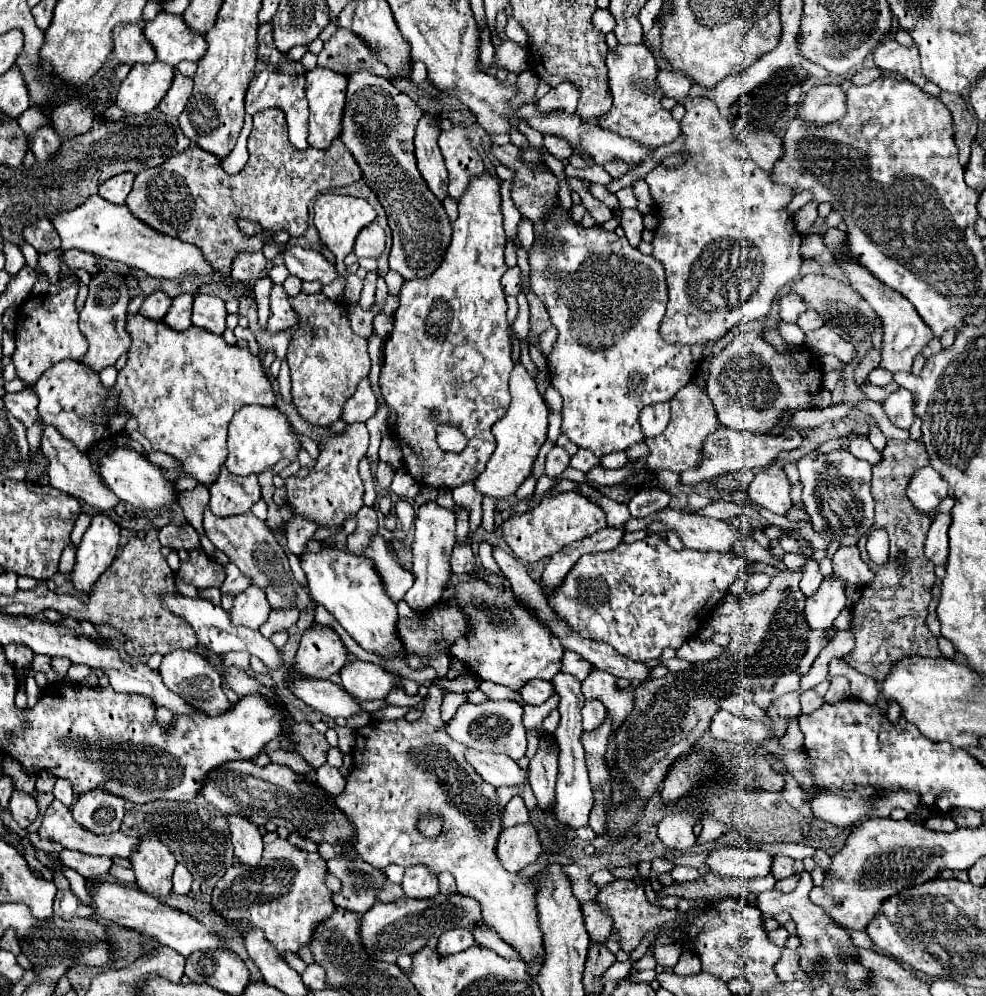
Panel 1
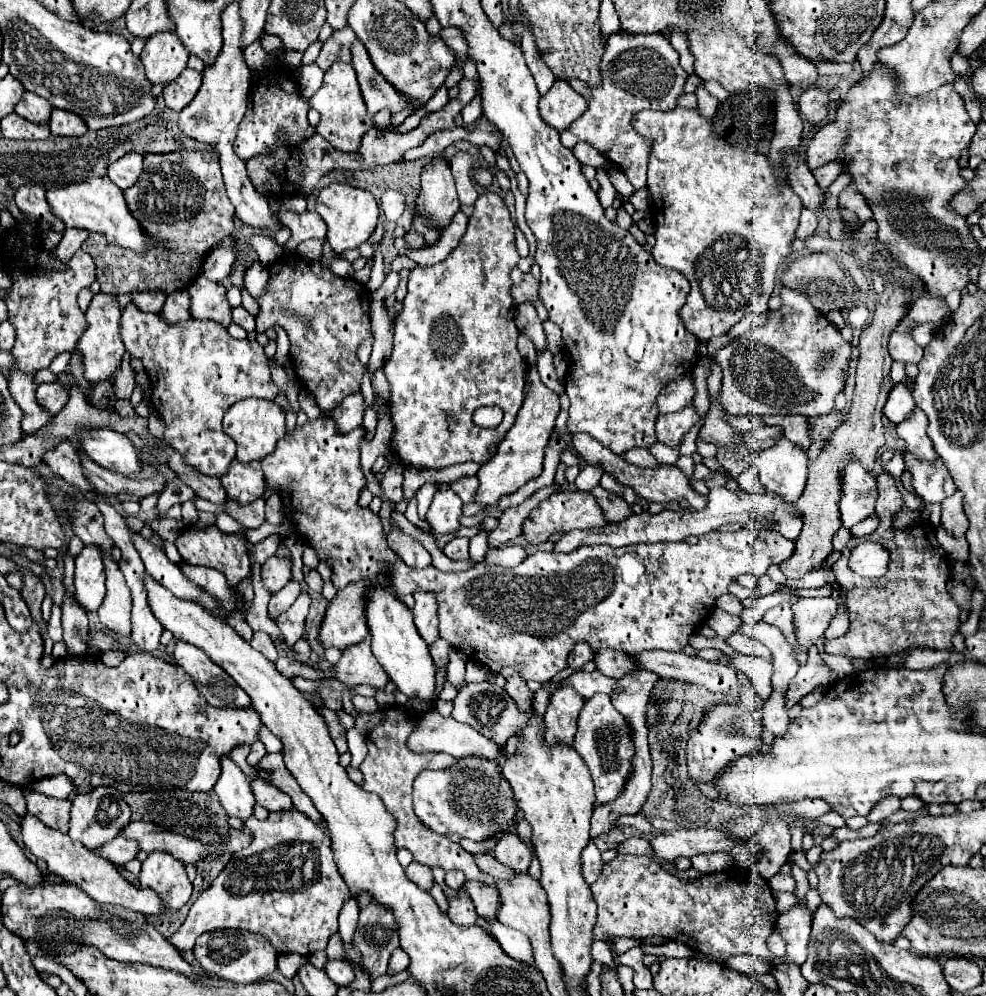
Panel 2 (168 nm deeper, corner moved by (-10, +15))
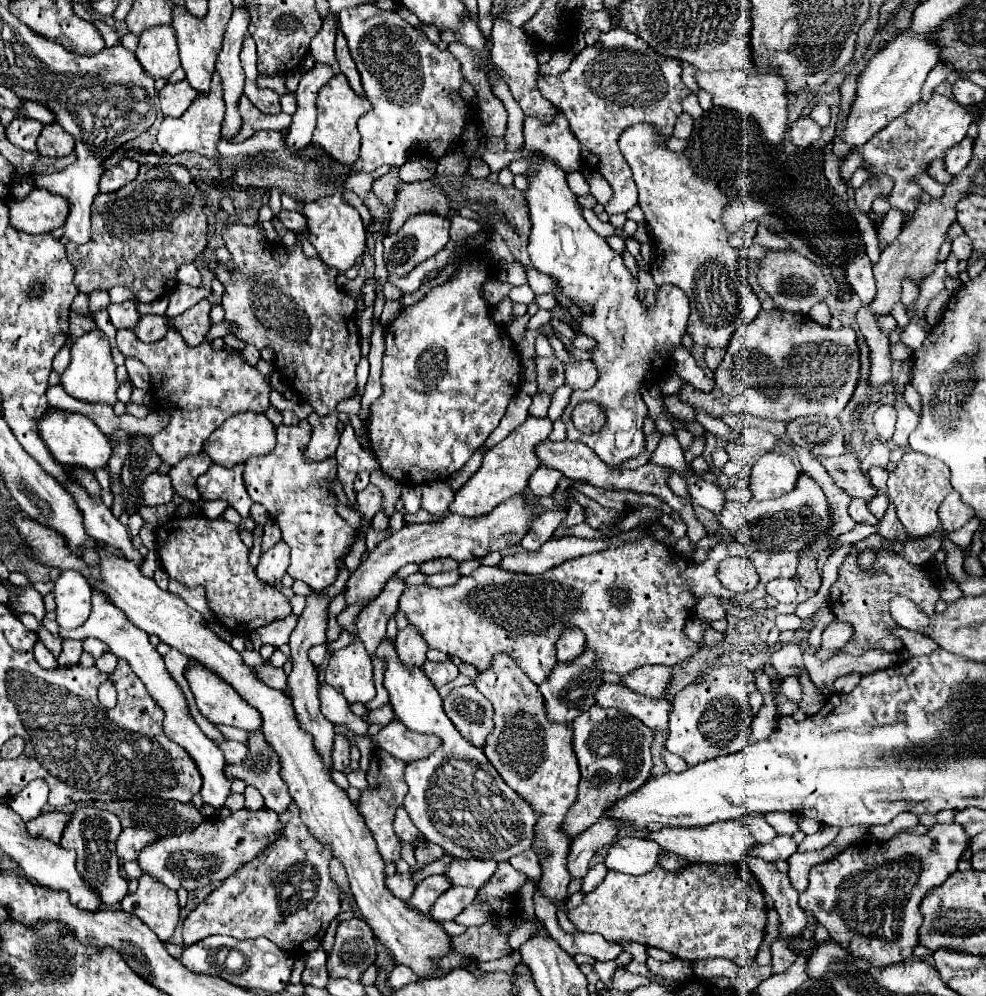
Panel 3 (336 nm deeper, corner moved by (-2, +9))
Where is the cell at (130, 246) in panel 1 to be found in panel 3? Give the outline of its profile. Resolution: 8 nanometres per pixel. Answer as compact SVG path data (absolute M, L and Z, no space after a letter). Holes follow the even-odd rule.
M37 187L27 197L11 199L7 207L11 227L29 235L39 235L57 229L65 223L69 211L69 203L63 197L49 195L49 191Z

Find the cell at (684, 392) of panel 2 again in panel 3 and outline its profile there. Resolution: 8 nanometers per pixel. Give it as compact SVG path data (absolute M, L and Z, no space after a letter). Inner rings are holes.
M773 309L771 313L761 311L753 323L747 323L733 333L727 353L714 373L715 387L711 393L701 393L691 385L685 385L679 397L689 405L707 411L711 417L721 417L729 413L751 413L753 417L783 423L807 415L837 417L855 393L855 387L859 383L859 367L859 345L857 335L851 327L841 327L839 331L835 331L831 327L821 327L807 315Z

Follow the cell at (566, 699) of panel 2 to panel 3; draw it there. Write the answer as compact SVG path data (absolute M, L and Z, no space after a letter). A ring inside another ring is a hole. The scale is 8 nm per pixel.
M585 645L585 651L573 663L557 663L557 667L553 667L549 679L545 679L545 683L539 685L539 691L545 697L547 717L557 723L569 723L577 715L581 715L589 707L593 707L595 691L603 683L601 675L603 675L603 671L597 669L597 655L593 655L593 651L587 649L587 645Z

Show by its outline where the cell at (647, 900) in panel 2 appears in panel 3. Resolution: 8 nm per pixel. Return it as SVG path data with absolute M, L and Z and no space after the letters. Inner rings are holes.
M687 863L681 871L665 871L661 867L653 867L653 871L645 875L621 875L619 871L609 871L603 883L589 893L581 905L568 911L569 921L585 933L599 933L607 941L629 939L637 941L645 947L657 947L669 951L673 957L683 961L701 961L723 957L741 967L749 967L757 957L759 945L763 941L763 929L767 925L767 907L763 901L761 885L755 875L747 869L745 863L737 865L715 865L715 863Z

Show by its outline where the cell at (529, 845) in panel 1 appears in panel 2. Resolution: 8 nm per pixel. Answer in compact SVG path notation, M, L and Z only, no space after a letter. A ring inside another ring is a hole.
M505 833L505 837L499 839L497 847L493 849L493 857L501 861L503 865L517 869L517 871L527 871L531 863L531 845L525 843L517 833Z

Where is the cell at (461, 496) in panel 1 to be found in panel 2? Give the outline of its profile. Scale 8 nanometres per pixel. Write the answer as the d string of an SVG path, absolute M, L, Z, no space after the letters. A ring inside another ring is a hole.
M455 537L455 539L451 539L447 545L445 545L445 549L443 549L443 553L449 557L449 559L467 559L469 557L469 537Z

